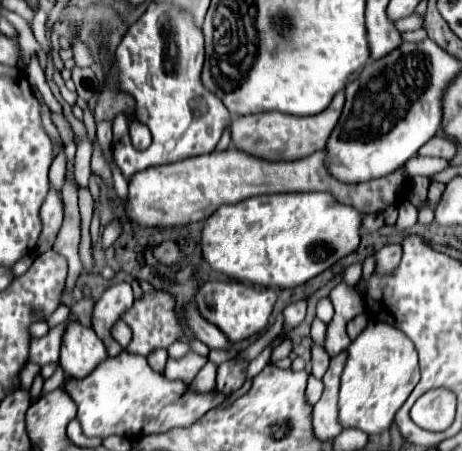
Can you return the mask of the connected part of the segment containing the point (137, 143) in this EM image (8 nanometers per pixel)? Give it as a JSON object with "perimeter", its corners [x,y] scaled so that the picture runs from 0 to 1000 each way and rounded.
{"perimeter":[[[284,266],[279,293],[284,293],[284,315],[288,315],[288,324],[297,333],[310,333],[310,328],[318,328],[327,319],[327,293],[301,266]]]}

